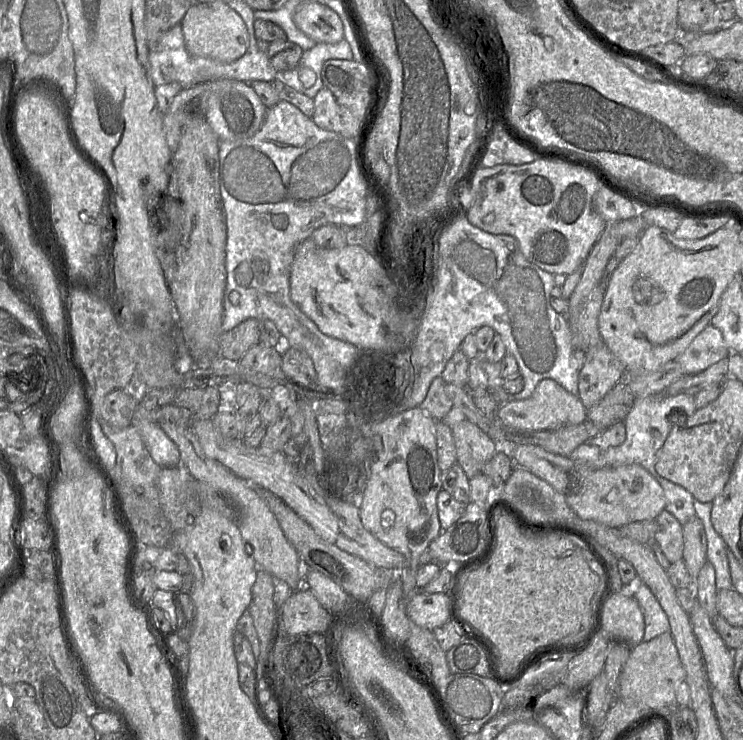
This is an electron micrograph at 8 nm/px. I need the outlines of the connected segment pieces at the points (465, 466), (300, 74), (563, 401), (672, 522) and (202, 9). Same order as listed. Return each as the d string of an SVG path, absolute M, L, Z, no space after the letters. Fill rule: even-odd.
M468 419L451 427L456 448L457 463L461 466L468 479L482 472L488 462L499 450L498 445L475 423Z
M346 39L333 44L316 43L314 47L303 51L298 65L286 71L277 71L276 79L291 86L296 91L314 98L324 87L321 69L329 59L353 60L353 53Z
M544 379L539 382L529 398L510 400L500 406L496 419L508 430L534 433L580 424L587 419L587 409L583 406L579 396L571 394L553 379Z
M665 509L655 521L657 523L655 541L667 559L671 563L683 559L683 525Z
M223 1L200 3L188 9L182 20L186 49L192 57L232 63L248 48L248 32L242 18Z

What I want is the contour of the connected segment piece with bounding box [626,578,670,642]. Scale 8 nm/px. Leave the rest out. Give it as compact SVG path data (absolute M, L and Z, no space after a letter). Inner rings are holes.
M639 578L632 586L626 586L637 599L644 616L643 641L650 641L670 631L668 617L651 589Z

